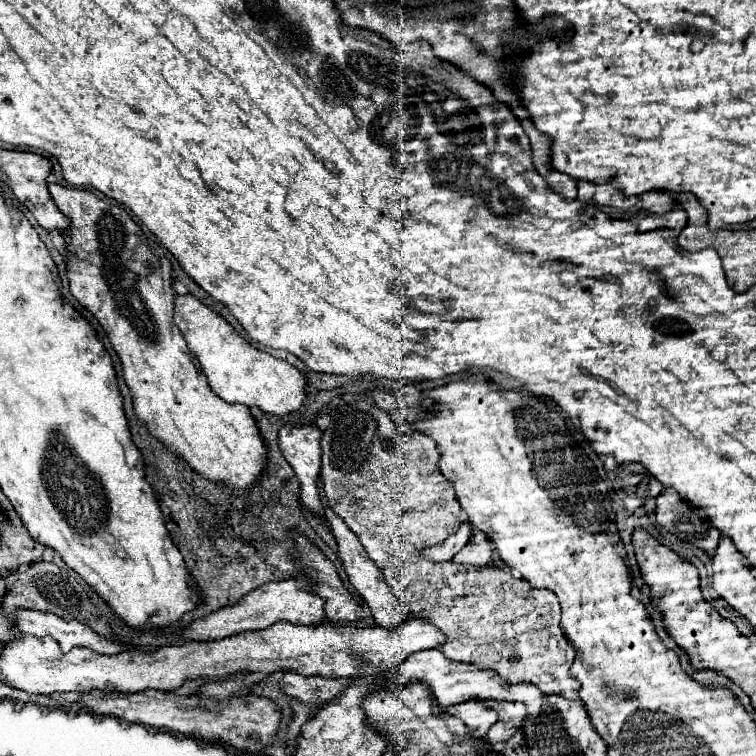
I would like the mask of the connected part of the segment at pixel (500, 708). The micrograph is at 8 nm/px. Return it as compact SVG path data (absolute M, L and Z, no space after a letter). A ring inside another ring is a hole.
M484 699L480 701L484 703L484 707L492 709L498 713L498 721L490 727L488 735L486 735L486 741L490 745L494 743L502 743L506 741L524 721L524 705L522 703L512 703L512 701L496 701L496 699Z

